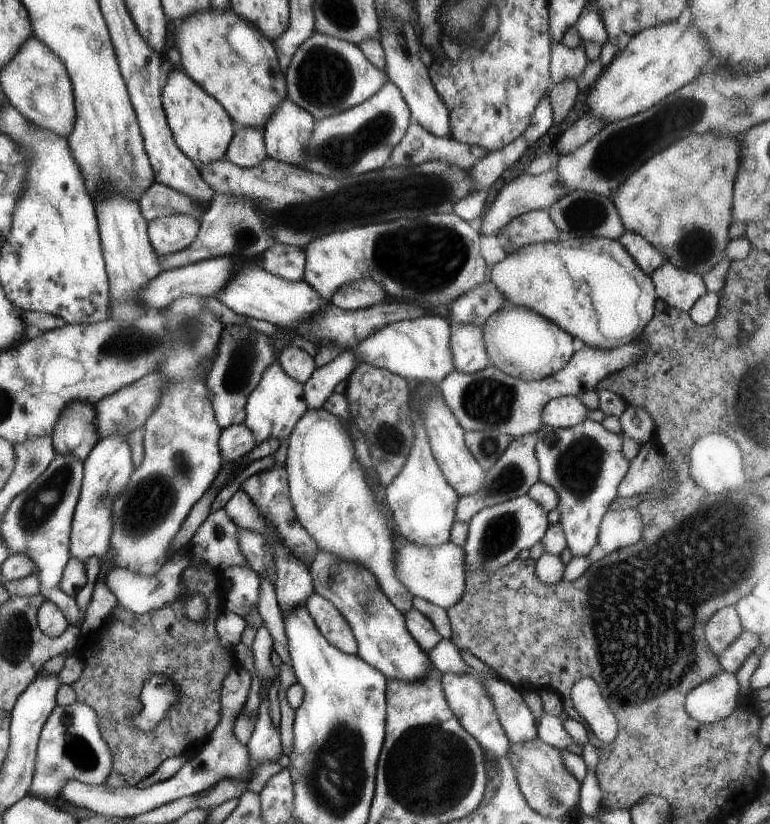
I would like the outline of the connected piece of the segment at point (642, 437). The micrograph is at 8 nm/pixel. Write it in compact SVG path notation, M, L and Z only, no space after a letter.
M626 406L617 420L619 420L619 430L621 430L617 434L622 440L633 440L642 445L652 439L655 426L653 426L653 420L647 414L647 410Z

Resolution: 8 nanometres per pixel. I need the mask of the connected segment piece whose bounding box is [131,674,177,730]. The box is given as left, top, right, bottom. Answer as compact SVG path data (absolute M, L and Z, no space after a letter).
M153 674L149 680L143 682L143 688L139 692L141 710L133 715L133 726L138 730L153 730L157 722L165 717L167 710L177 702L173 684L165 678Z

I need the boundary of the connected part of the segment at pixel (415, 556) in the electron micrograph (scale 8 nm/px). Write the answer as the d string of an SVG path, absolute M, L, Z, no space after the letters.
M395 534L397 540L393 540L393 546L397 548L395 552L395 570L397 578L401 584L409 590L413 598L418 597L427 600L430 604L447 608L456 604L464 592L465 568L463 551L461 547L454 546L450 541L441 546L417 546L405 538Z

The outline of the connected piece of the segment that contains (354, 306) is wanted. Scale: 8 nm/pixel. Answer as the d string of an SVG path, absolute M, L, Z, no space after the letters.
M361 278L335 290L329 298L329 303L341 310L365 310L373 304L386 301L385 296L381 286L377 286L371 278Z

